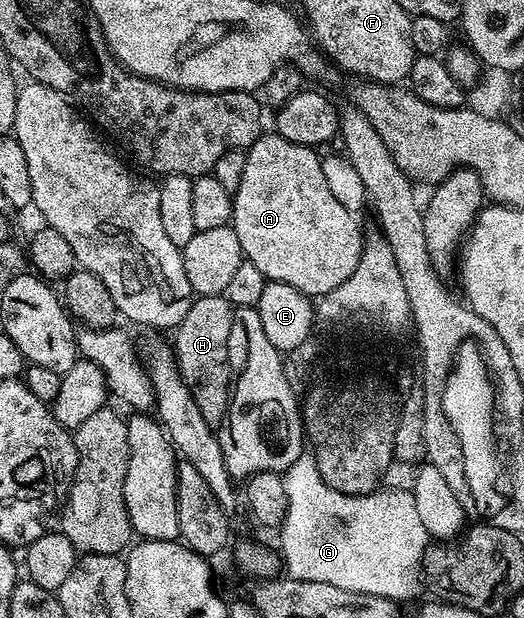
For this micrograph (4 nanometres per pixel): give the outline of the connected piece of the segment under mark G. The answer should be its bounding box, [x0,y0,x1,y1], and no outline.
[279,450,431,602]

